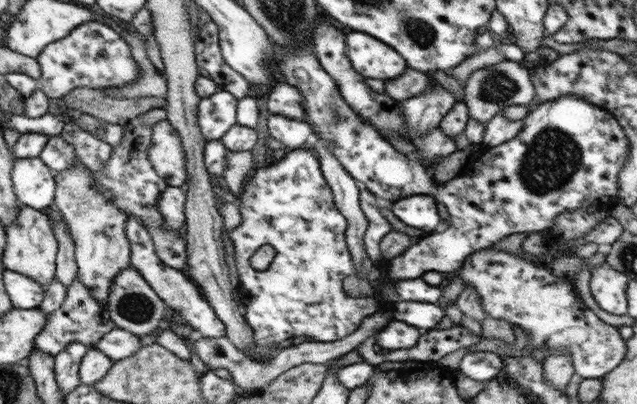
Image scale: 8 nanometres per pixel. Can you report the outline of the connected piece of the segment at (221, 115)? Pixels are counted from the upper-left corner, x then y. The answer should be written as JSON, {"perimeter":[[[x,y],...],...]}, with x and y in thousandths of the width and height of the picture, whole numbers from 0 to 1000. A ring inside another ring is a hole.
{"perimeter":[[[344,223],[311,257],[311,312],[325,349],[345,347],[369,307],[374,245]]]}

